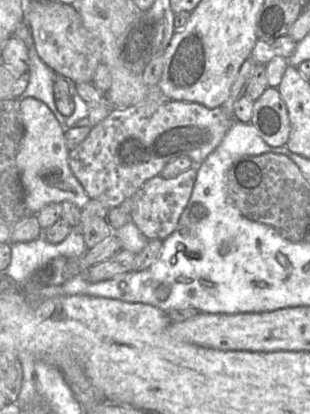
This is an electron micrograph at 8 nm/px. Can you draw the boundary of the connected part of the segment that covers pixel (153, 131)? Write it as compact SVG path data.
M176 100L144 102L128 108L113 108L89 135L69 151L69 166L90 199L102 202L109 209L119 206L148 179L161 173L165 165L179 156L188 156L200 165L222 142L233 121L222 109L207 108L200 103Z

